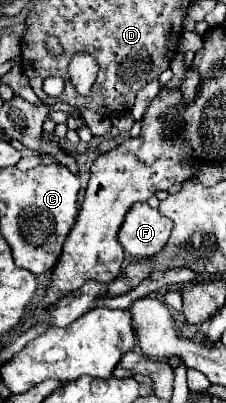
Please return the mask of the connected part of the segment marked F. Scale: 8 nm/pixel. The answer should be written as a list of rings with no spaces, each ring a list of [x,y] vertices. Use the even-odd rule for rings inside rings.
[[[137,202],[125,216],[119,242],[131,256],[149,258],[167,246],[171,230],[173,224],[167,216],[161,216],[161,212],[147,202]]]

